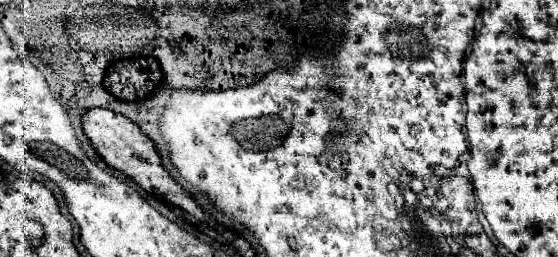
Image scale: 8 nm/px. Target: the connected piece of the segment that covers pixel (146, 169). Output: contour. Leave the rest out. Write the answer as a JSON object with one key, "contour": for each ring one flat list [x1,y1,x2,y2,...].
{"contour":[[91,108,83,114,81,118,83,122,83,130,87,134,87,138,91,140,91,146,95,148,95,152,103,158,103,162,109,168,115,168,119,172,123,172,127,178,131,178,135,184,139,184,145,192,153,192,159,198,163,198,165,202,181,208,183,212,187,212,191,218,199,220,199,222,207,222,211,226,215,226,215,222,195,204,195,200,189,196,189,192,185,192,171,176,169,172,163,168,161,158,155,150,155,144,139,130,139,126,135,126,133,122,129,122,127,118,123,118,121,114,115,114,107,108]]}

